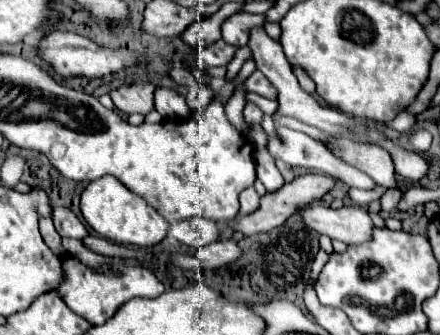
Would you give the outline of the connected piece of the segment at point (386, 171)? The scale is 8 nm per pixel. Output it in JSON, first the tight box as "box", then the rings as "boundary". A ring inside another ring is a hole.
{"box":[326,137,408,189],"boundary":[[[330,137],[326,141],[326,147],[338,155],[344,163],[350,163],[352,167],[358,167],[366,175],[370,175],[378,185],[384,185],[388,189],[408,189],[404,181],[396,179],[396,171],[392,167],[392,157],[386,149],[378,145],[362,145],[344,137]]]}

